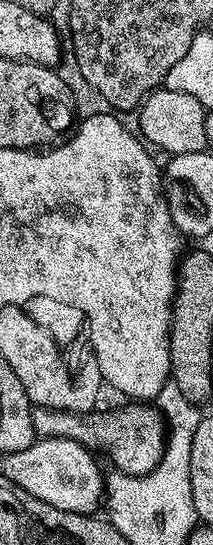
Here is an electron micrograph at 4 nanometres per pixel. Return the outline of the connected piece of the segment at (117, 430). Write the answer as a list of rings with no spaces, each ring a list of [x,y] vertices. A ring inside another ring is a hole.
[[[127,403],[127,406],[111,411],[93,409],[87,413],[55,411],[53,408],[34,406],[32,429],[41,439],[69,438],[90,451],[97,449],[107,453],[121,473],[132,477],[149,474],[162,461],[167,440],[167,426],[159,409],[143,403]]]

